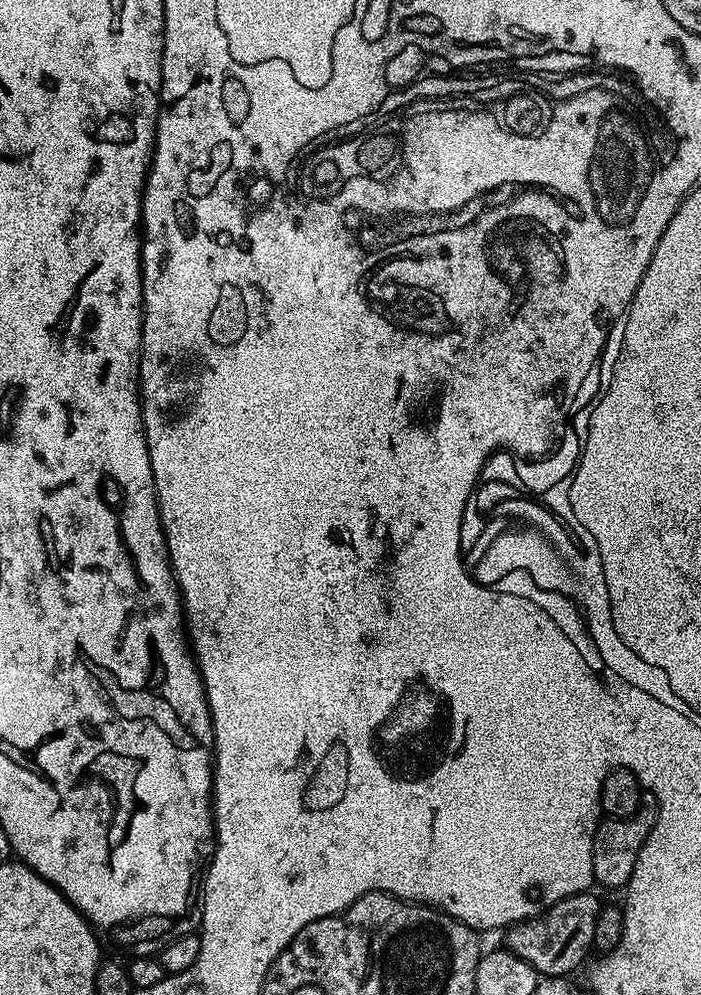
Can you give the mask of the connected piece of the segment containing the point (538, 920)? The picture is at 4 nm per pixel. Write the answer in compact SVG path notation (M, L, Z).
M591 891L579 892L570 898L560 900L547 908L538 916L522 920L507 929L507 947L518 954L526 962L534 966L540 976L567 977L584 960L584 955L593 951L594 926L598 922L598 914L602 900L592 896Z

